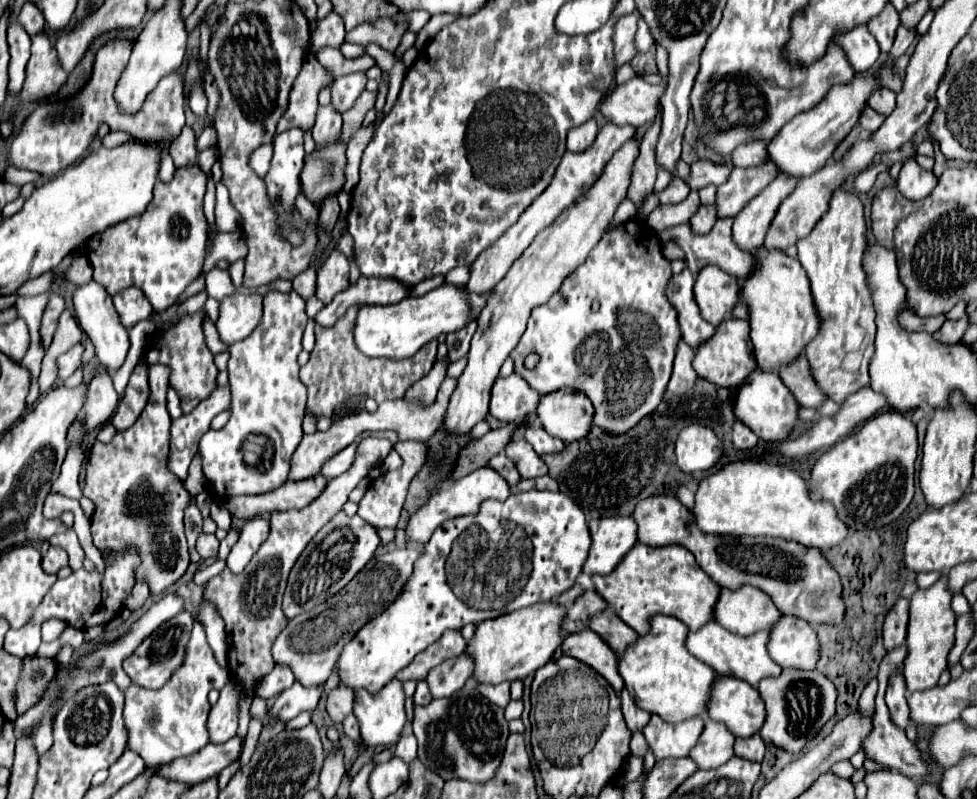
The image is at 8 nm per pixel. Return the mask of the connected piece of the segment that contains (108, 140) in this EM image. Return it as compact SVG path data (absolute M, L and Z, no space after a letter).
M110 131L104 138L102 138L102 145L106 148L113 148L121 145L122 142L130 140L130 136L126 136L122 131Z

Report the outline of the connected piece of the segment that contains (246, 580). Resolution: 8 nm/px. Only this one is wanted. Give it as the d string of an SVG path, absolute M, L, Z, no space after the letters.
M364 438L358 444L356 460L342 476L328 482L326 490L306 508L302 510L288 510L288 512L272 512L270 514L270 534L266 542L260 546L260 550L254 554L246 570L238 576L234 576L228 568L208 580L204 584L204 596L210 600L210 604L216 606L218 614L226 622L226 642L230 648L230 674L240 682L244 690L250 690L258 684L262 676L266 676L274 668L274 660L270 656L270 646L274 638L282 632L282 628L288 624L288 618L282 614L282 594L286 588L288 574L302 554L302 550L308 546L312 536L328 522L332 516L336 516L344 502L348 500L348 494L358 486L362 478L370 474L370 470L376 466L376 462L382 462L390 450L392 442L384 438Z

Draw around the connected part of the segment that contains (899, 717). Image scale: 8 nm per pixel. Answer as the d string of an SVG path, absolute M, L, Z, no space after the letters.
M896 674L890 678L888 690L886 690L886 704L890 710L890 720L900 730L906 730L906 726L910 724L910 716L908 716L908 702L906 702L906 684L902 674Z

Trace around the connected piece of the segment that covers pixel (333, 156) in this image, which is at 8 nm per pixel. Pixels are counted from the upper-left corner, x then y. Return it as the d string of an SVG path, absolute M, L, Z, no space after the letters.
M342 136L324 148L316 146L314 152L306 156L300 174L300 192L312 204L324 204L328 196L342 190L346 182L346 162L346 144Z

